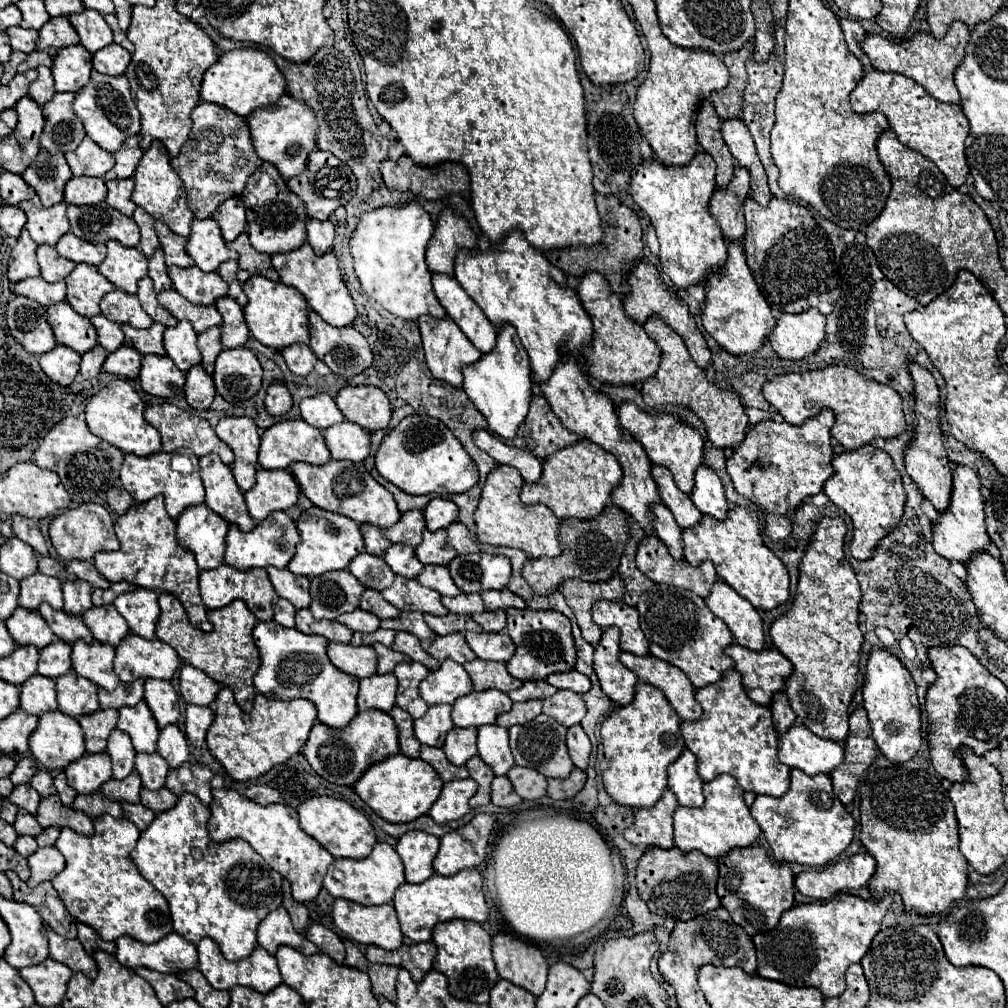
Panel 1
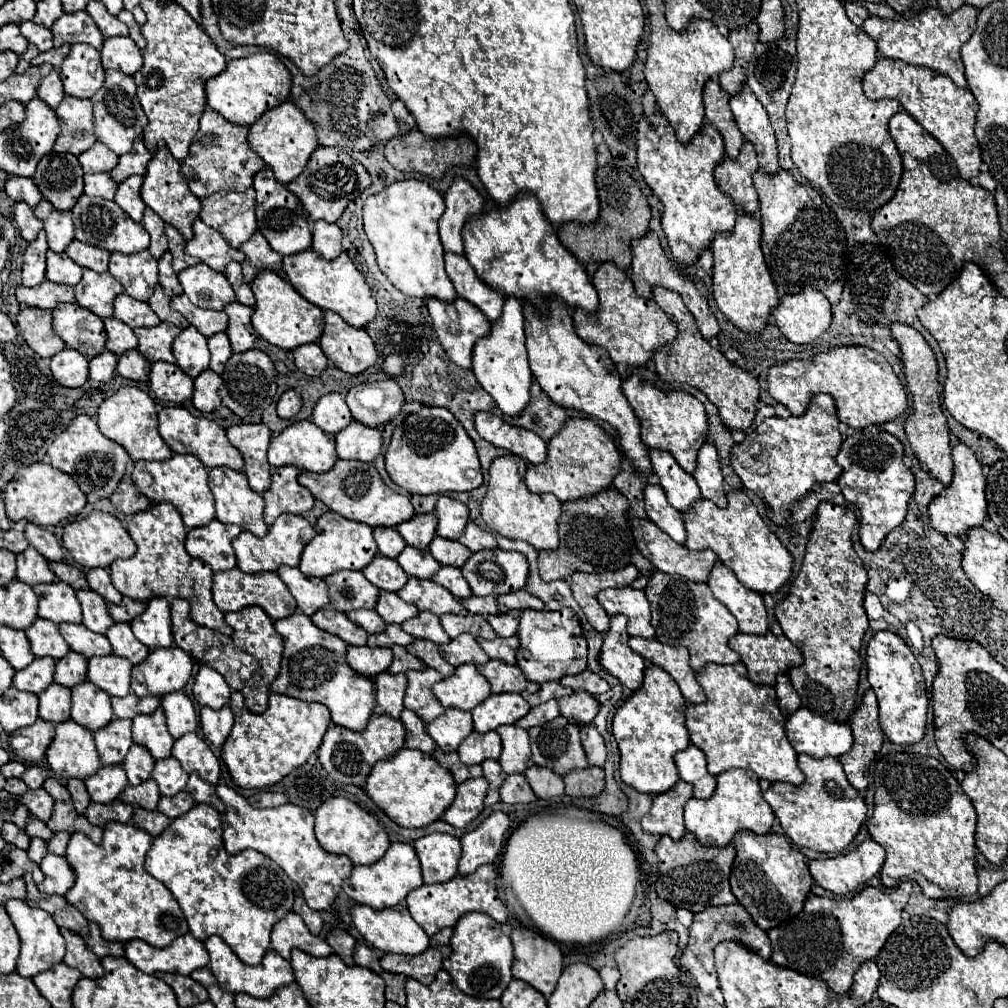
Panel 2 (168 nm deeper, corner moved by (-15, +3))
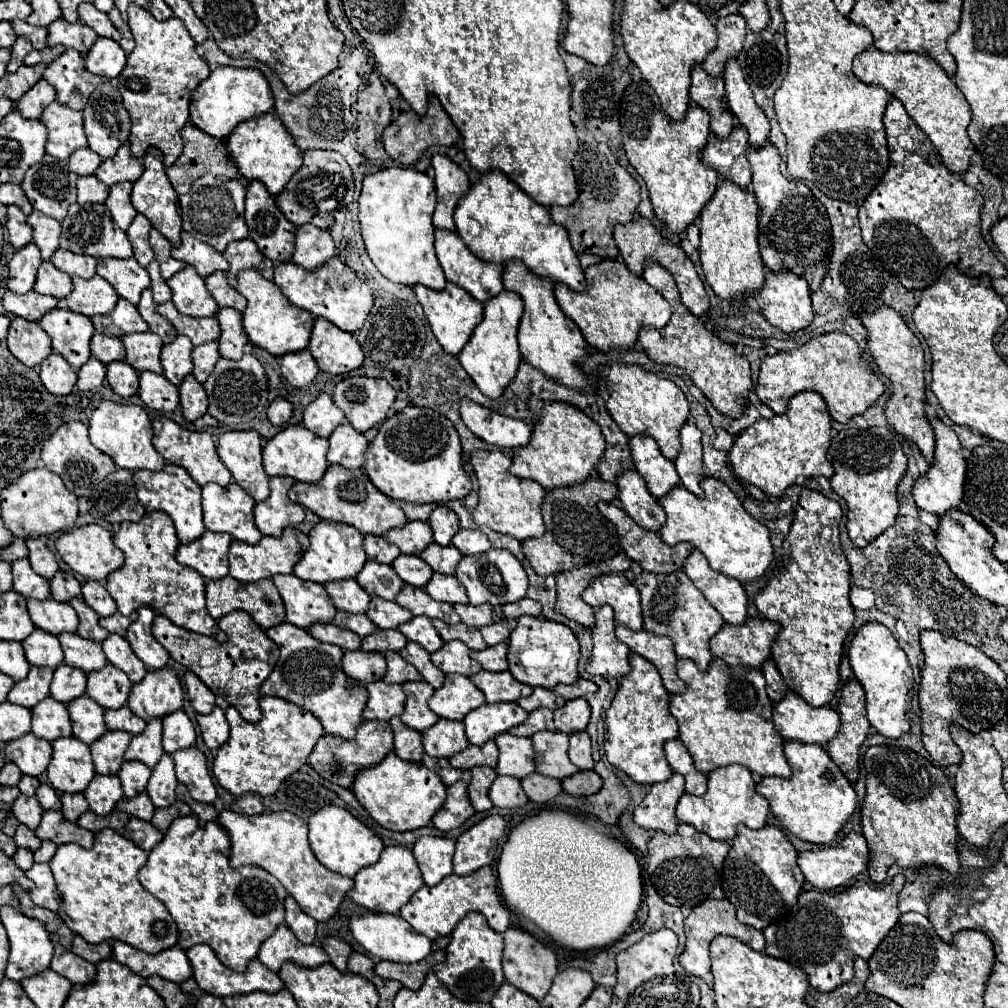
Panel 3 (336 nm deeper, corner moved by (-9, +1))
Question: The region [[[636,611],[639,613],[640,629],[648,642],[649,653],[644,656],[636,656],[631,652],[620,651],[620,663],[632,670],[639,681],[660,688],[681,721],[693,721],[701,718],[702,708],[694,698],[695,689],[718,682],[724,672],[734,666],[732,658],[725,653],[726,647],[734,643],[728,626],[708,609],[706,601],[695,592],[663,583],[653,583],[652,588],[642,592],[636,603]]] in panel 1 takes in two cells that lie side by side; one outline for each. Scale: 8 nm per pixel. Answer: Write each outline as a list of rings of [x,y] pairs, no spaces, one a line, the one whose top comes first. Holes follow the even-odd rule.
[[[653,583],[652,588],[642,592],[636,603],[639,613],[640,629],[648,642],[650,655],[665,660],[668,664],[680,668],[695,689],[721,680],[724,672],[734,666],[732,658],[725,653],[726,647],[734,643],[728,626],[706,606],[706,601],[690,590],[683,590],[669,584]]]
[[[620,651],[619,659],[621,664],[636,674],[639,681],[660,688],[681,721],[693,721],[702,717],[702,708],[694,698],[695,688],[680,668],[650,653],[636,656],[631,652]]]

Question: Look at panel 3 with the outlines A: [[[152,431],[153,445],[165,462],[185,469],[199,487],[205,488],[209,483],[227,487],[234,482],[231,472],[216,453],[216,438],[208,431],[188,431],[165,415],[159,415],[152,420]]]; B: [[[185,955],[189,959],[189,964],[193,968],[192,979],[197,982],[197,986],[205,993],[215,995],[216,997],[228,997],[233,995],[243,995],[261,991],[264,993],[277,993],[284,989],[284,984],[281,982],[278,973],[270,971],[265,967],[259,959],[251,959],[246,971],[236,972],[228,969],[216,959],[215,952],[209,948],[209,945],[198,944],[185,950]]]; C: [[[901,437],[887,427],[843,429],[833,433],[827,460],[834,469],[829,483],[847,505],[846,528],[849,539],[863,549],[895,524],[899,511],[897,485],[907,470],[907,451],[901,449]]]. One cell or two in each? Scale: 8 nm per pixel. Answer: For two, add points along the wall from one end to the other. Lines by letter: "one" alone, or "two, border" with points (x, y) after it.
A: one
B: one
C: one

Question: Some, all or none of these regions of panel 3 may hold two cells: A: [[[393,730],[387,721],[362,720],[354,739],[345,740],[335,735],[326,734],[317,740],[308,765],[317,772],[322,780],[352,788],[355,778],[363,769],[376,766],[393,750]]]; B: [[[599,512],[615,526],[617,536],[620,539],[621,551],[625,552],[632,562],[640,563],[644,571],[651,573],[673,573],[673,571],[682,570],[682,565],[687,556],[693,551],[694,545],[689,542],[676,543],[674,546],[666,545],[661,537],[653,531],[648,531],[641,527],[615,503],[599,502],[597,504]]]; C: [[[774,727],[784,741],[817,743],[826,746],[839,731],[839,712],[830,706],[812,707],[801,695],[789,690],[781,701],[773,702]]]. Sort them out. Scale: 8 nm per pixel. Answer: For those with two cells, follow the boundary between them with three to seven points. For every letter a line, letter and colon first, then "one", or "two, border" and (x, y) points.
A: one
B: one
C: one

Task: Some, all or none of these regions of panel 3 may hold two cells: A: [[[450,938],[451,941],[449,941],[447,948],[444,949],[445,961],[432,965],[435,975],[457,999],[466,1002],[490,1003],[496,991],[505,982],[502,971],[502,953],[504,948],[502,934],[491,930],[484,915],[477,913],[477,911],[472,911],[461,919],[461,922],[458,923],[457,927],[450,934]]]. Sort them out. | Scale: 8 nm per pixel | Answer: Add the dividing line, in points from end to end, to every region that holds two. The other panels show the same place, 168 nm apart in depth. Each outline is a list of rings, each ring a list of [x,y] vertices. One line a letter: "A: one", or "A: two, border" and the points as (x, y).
A: one

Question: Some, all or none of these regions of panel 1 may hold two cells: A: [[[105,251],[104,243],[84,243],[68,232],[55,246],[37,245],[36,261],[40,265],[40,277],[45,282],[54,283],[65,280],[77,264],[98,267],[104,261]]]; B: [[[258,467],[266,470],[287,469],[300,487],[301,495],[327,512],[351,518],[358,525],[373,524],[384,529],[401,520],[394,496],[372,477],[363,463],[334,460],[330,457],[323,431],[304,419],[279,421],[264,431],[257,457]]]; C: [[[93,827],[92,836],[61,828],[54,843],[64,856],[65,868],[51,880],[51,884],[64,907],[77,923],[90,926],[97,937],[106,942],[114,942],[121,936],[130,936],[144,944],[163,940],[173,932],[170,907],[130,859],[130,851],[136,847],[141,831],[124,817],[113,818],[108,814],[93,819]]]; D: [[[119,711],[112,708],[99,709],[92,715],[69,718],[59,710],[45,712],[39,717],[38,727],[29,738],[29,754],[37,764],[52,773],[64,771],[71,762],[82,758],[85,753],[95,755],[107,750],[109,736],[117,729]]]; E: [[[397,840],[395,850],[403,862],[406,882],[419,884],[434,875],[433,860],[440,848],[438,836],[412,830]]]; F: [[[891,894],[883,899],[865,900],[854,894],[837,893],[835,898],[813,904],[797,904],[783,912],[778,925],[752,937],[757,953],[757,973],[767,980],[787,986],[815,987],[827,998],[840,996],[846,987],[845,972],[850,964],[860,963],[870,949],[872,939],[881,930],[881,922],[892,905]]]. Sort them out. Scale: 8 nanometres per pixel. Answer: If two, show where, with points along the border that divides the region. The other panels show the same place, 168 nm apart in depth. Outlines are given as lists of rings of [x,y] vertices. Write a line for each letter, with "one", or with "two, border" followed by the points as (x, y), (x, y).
A: two, border (55, 246), (55, 250), (60, 255), (76, 264)
B: two, border (330, 458), (328, 461), (320, 464), (294, 461), (286, 468)
C: one
D: two, border (77, 719), (76, 721), (83, 733), (86, 752)
E: one
F: one

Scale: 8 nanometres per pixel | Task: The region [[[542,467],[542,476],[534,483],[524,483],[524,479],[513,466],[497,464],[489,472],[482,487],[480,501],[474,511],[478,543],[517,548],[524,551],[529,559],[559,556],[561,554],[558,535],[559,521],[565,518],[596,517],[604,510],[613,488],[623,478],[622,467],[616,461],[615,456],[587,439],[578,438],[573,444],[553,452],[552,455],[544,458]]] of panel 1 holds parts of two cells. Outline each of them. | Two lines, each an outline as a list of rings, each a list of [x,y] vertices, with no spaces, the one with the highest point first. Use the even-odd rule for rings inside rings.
[[[577,439],[547,456],[542,476],[534,483],[525,482],[520,491],[524,504],[545,504],[559,521],[565,518],[588,519],[600,514],[608,504],[612,490],[623,478],[622,467],[615,456],[587,439]]]
[[[497,464],[489,472],[474,511],[476,541],[495,547],[517,548],[524,551],[529,559],[559,556],[559,518],[556,518],[545,504],[524,504],[520,500],[523,484],[524,479],[513,466]]]

